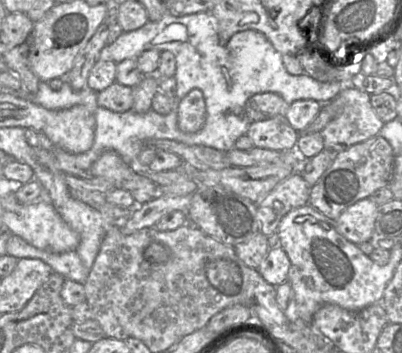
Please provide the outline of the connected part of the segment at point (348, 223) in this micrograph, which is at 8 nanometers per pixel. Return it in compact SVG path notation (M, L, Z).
M370 198L347 207L335 220L336 230L348 241L360 245L375 234L377 204Z

